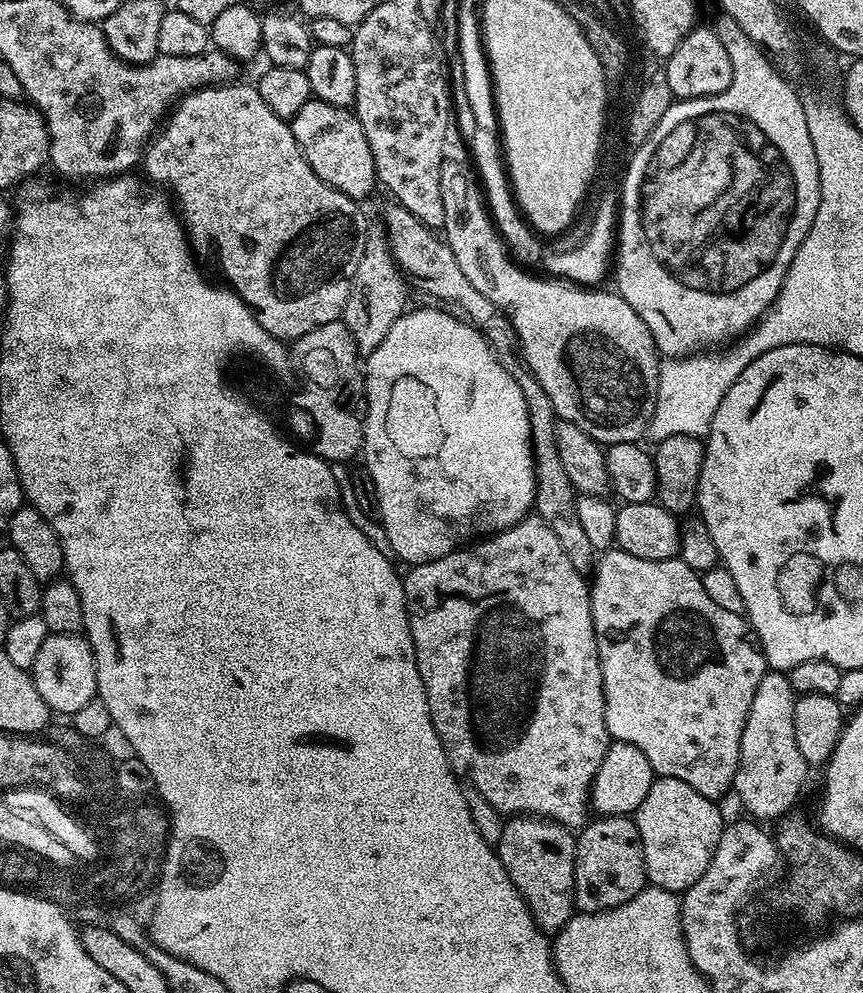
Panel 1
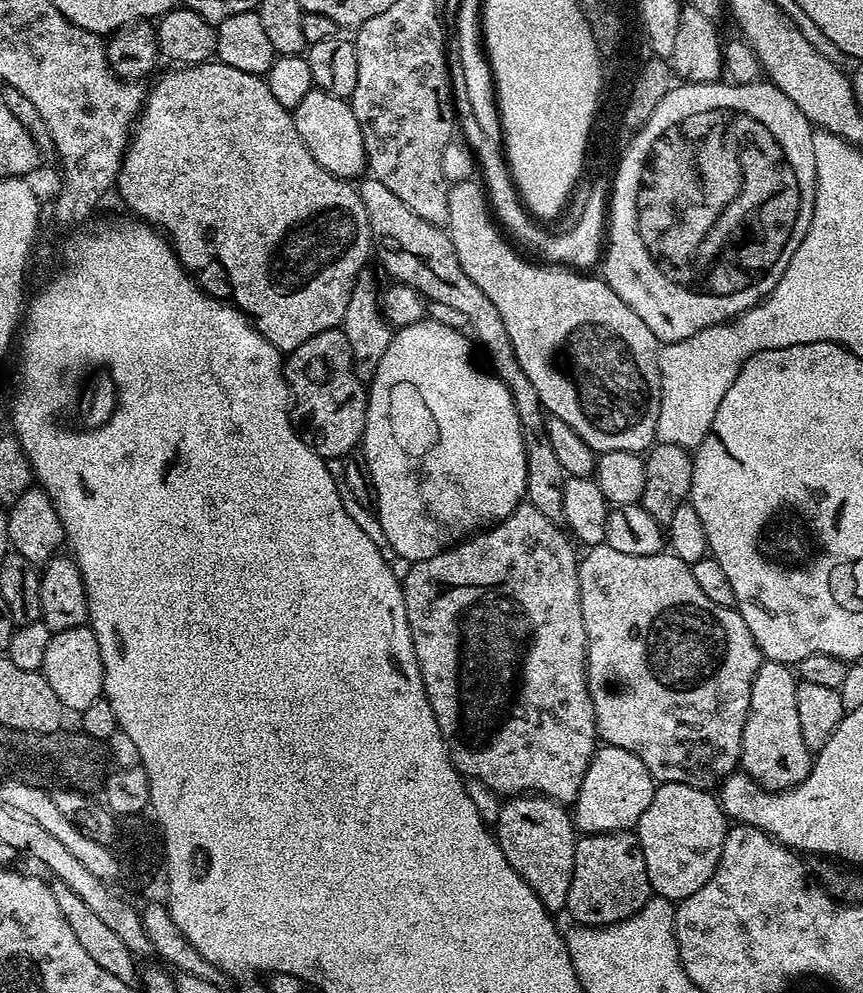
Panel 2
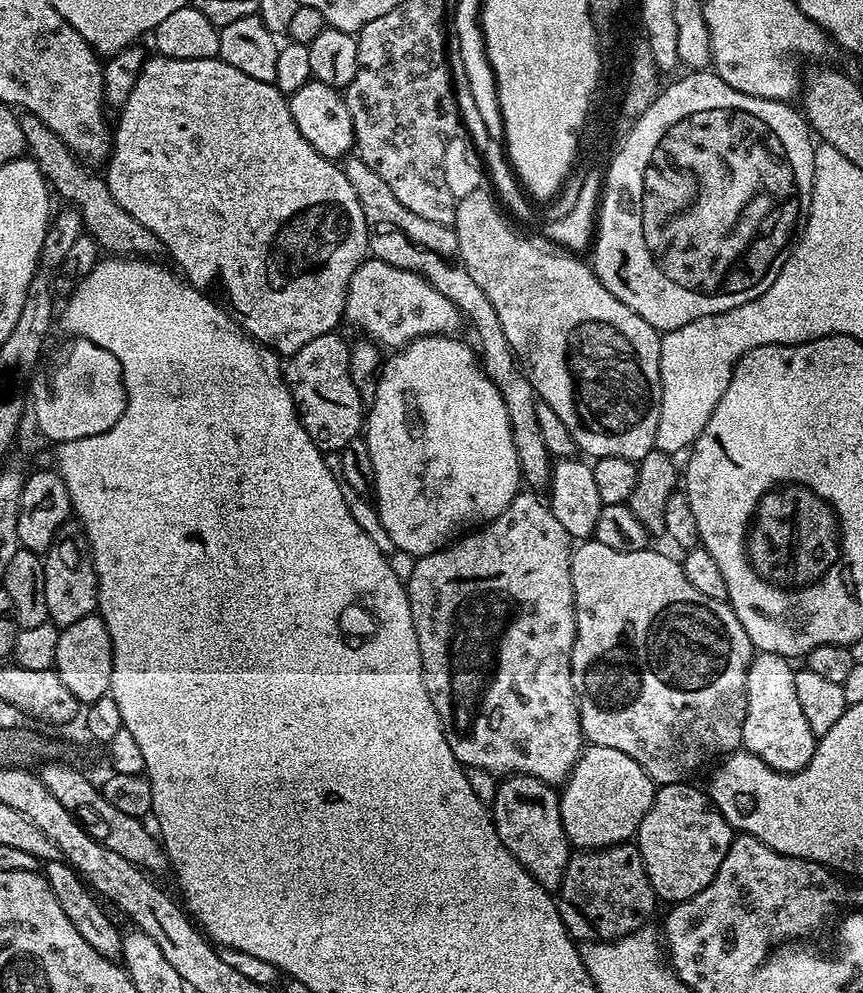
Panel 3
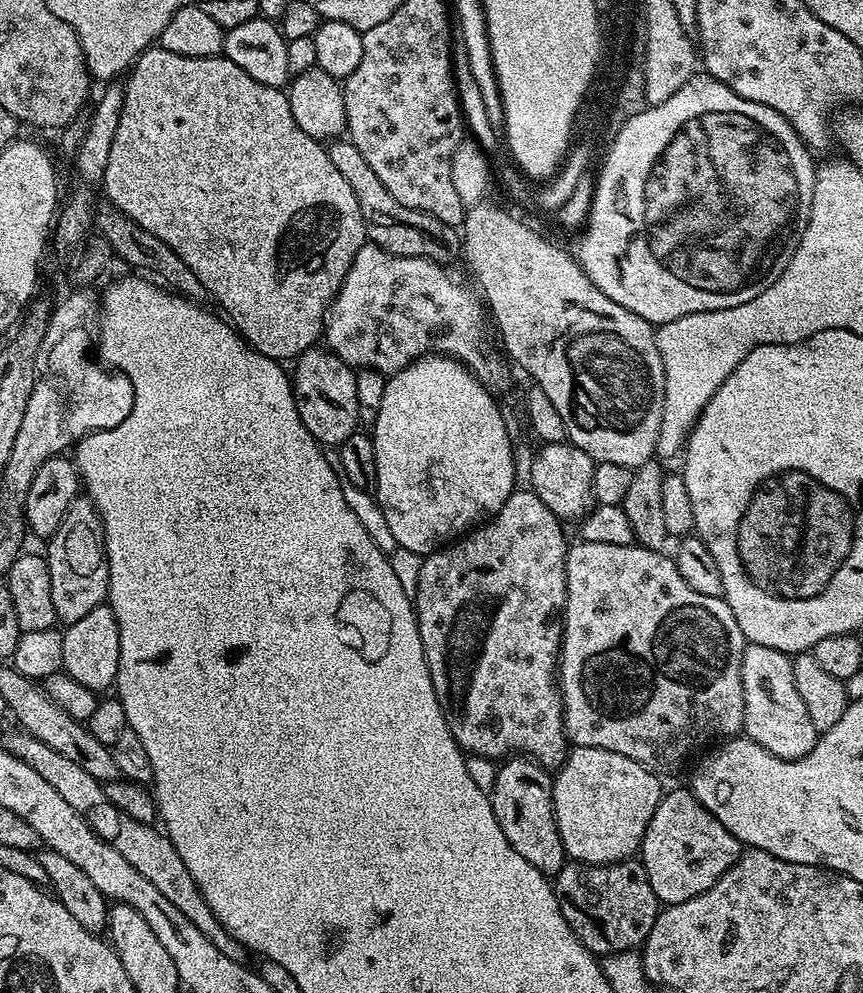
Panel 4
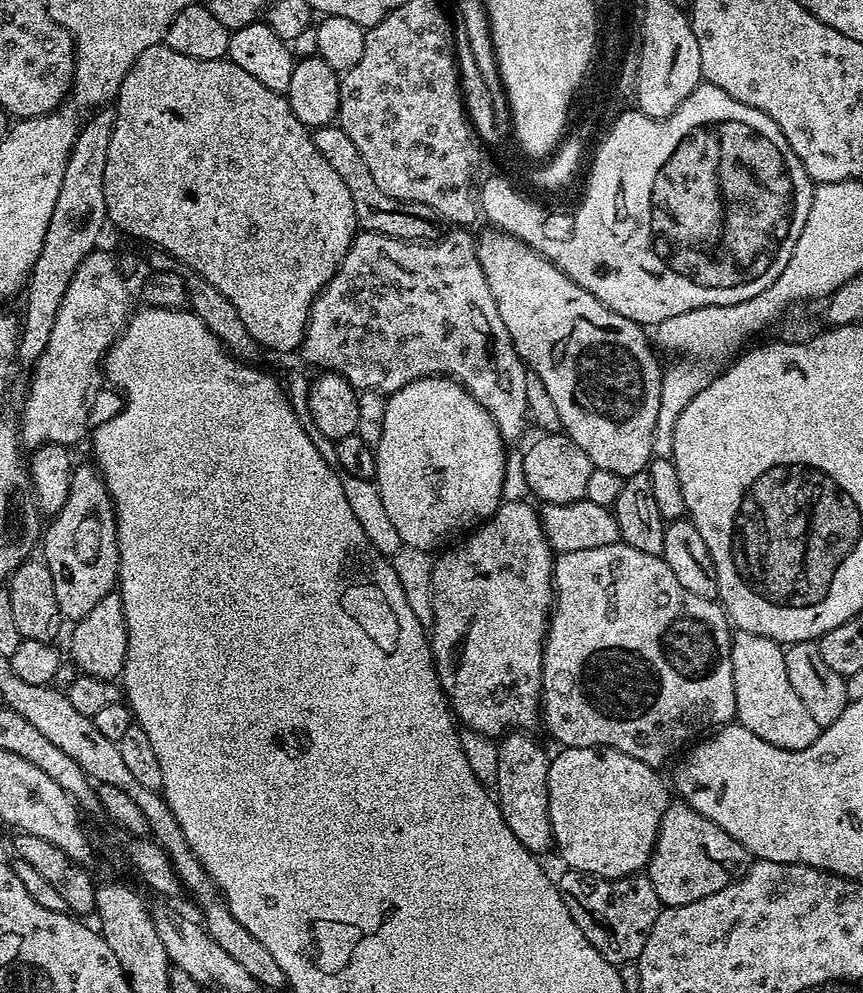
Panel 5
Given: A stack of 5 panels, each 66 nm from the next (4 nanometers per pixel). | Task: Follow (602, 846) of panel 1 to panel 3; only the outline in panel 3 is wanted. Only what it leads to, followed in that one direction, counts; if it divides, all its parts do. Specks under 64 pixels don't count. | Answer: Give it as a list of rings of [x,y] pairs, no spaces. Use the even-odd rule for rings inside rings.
[[[625,842],[569,855],[564,881],[558,889],[558,903],[562,922],[573,940],[607,942],[645,927],[658,905],[658,897],[650,886],[639,848]]]

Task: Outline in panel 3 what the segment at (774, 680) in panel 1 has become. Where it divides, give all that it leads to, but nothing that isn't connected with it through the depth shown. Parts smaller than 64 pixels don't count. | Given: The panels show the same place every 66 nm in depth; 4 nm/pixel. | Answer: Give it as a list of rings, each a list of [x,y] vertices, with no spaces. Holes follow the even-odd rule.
[[[757,651],[746,674],[746,722],[742,726],[743,751],[754,754],[766,762],[775,772],[797,772],[810,762],[816,749],[818,737],[810,730],[798,703],[798,694],[794,687],[797,669],[791,668],[789,657]]]

